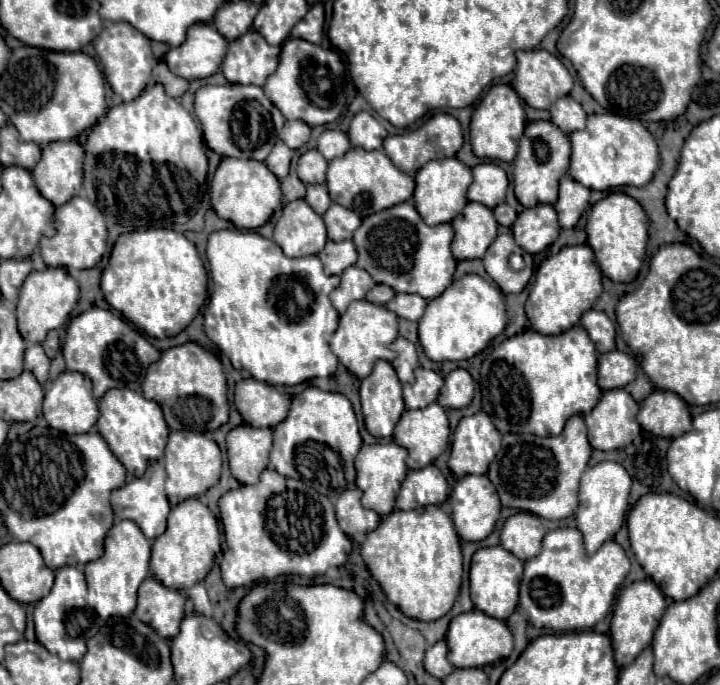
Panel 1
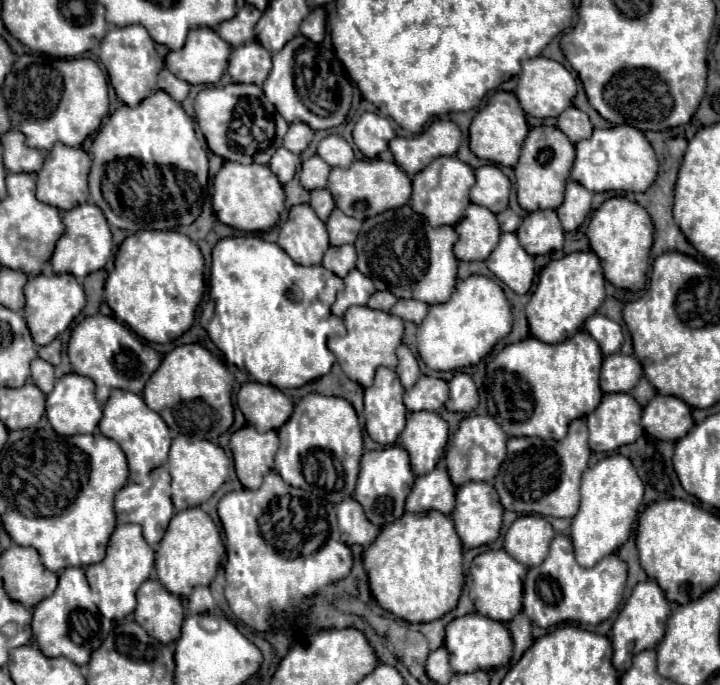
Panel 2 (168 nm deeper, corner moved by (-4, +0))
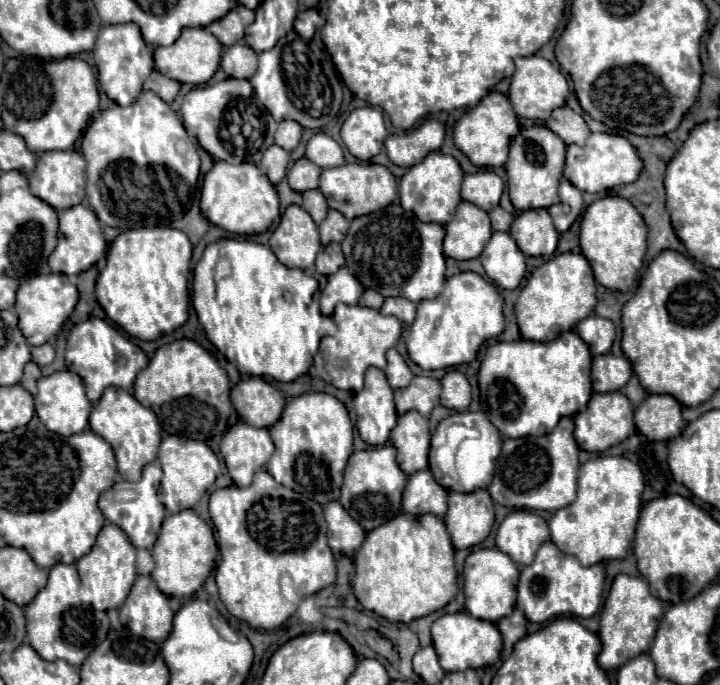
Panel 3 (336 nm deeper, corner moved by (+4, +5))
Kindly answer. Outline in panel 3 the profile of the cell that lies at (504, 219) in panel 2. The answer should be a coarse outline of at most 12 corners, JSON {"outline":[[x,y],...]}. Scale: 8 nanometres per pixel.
{"outline":[[502,207],[490,211],[492,229],[508,231],[514,215]]}

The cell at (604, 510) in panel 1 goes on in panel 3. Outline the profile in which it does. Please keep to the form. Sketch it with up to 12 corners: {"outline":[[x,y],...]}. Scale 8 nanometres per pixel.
{"outline":[[626,457],[580,465],[576,501],[550,519],[584,567],[624,557],[644,477]]}

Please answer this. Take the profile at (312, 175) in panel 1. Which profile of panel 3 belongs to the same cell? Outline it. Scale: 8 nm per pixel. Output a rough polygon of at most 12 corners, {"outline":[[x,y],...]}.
{"outline":[[298,159],[288,171],[288,183],[302,193],[318,189],[320,167]]}

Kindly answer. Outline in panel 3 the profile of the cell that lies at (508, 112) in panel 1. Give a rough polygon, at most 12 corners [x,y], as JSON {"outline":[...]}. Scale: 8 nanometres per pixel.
{"outline":[[490,91],[454,127],[478,167],[502,167],[520,131],[504,93]]}

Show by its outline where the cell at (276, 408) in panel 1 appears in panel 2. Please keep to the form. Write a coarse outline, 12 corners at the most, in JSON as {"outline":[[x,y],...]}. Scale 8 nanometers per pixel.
{"outline":[[242,384],[236,402],[258,432],[278,430],[294,402],[270,384]]}

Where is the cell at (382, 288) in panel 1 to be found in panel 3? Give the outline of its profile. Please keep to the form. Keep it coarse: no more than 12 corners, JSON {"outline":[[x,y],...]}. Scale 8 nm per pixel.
{"outline":[[364,291],[360,305],[380,309],[384,303],[378,291]]}

